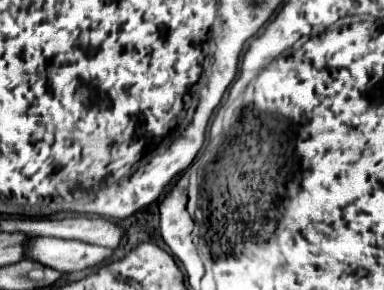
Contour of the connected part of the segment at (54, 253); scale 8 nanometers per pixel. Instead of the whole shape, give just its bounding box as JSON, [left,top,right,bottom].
[24,238,112,272]

